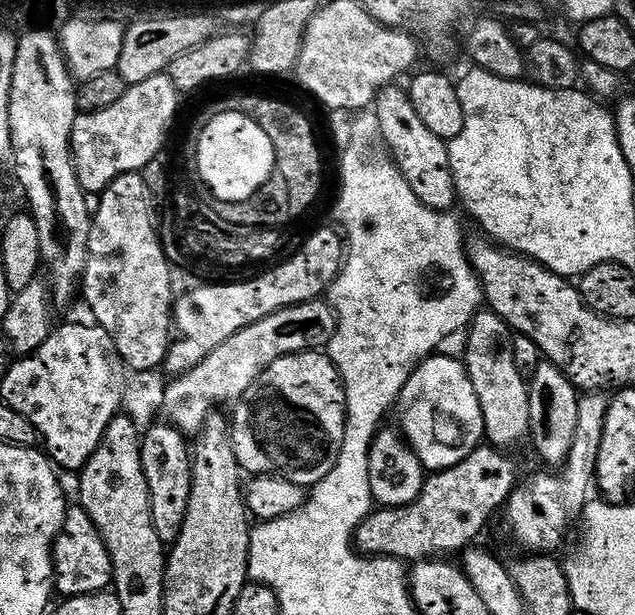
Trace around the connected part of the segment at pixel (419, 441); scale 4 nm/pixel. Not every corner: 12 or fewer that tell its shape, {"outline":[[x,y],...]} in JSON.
{"outline":[[418,370],[401,391],[399,428],[439,473],[486,439],[464,371],[437,385]]}

